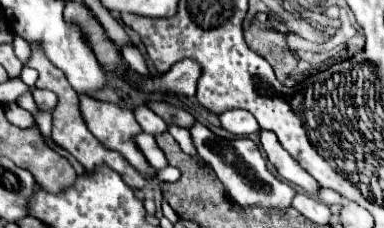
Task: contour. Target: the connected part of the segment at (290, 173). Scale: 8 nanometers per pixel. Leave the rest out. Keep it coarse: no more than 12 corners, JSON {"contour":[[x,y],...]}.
{"contour":[[260,131],[262,149],[276,171],[316,195],[320,185],[290,157],[276,133]]}

